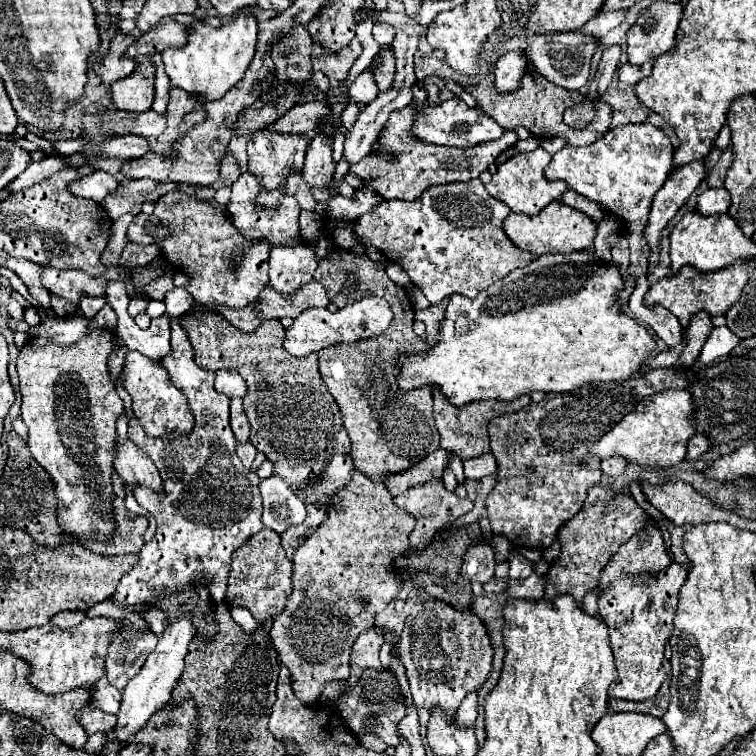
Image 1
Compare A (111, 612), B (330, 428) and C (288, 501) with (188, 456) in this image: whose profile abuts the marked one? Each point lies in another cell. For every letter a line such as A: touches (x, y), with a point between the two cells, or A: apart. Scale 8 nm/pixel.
A: touches (124, 606)
B: touches (192, 348)
C: touches (260, 503)

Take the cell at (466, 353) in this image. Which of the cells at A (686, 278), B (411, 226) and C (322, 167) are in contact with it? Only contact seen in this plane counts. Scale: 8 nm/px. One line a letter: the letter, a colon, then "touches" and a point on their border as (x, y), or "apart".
A: apart
B: touches (491, 284)
C: apart

